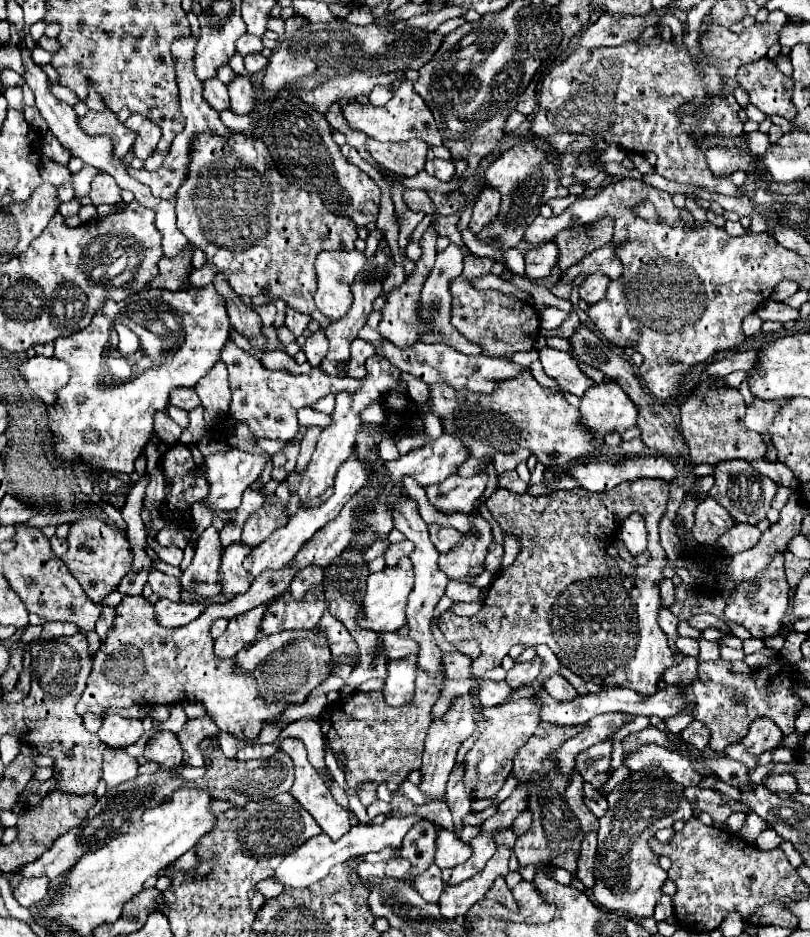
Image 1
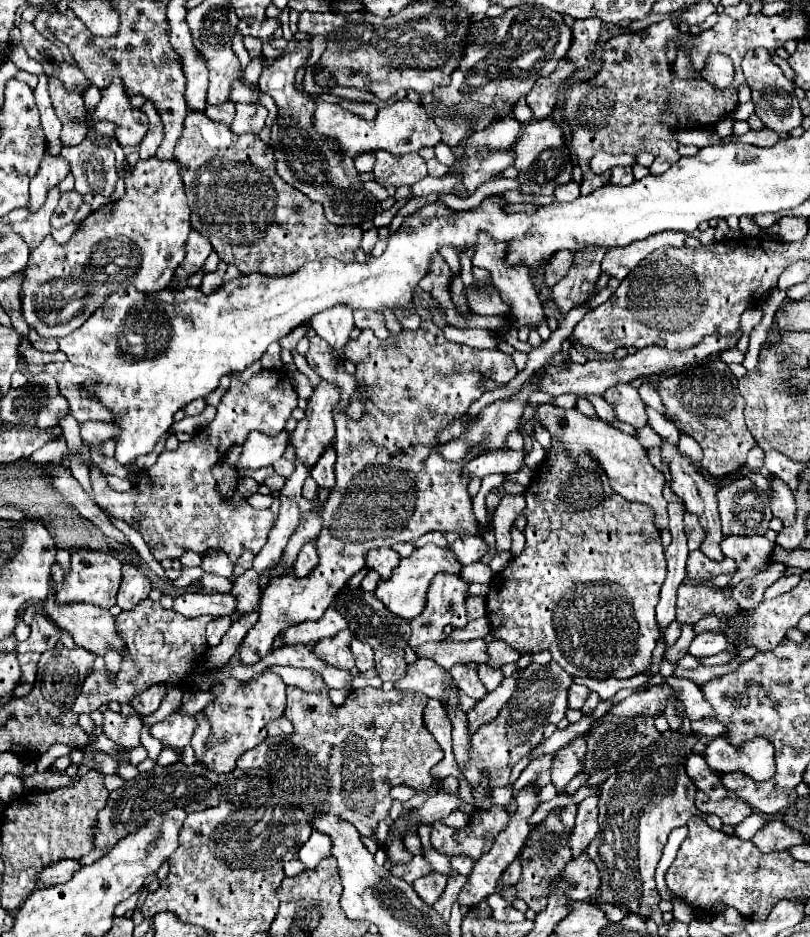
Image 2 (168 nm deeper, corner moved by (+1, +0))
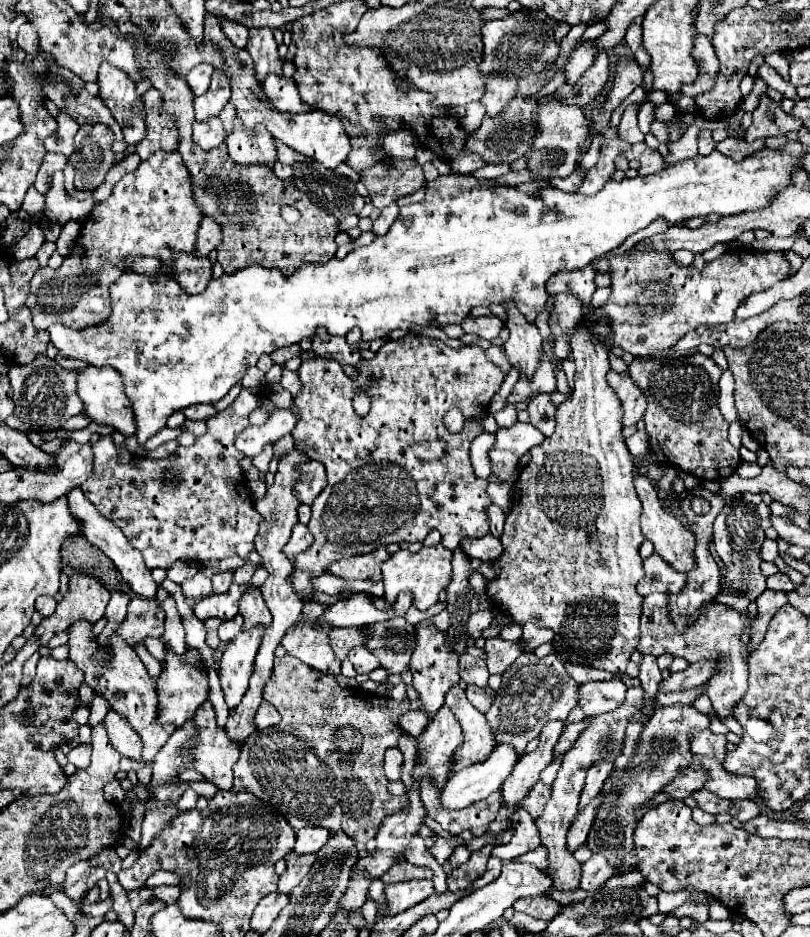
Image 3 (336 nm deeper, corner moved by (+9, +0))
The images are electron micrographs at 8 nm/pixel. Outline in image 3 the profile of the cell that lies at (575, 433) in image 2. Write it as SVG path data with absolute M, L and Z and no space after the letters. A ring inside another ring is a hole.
M635 477L635 489L637 489L637 495L643 503L643 513L641 513L641 531L645 535L645 539L649 539L655 547L655 553L665 559L665 563L669 563L675 571L681 571L681 573L687 573L691 571L697 561L695 561L695 535L691 531L687 531L685 527L681 527L681 523L661 507L659 499L657 499L657 491L655 487L643 479L643 477Z

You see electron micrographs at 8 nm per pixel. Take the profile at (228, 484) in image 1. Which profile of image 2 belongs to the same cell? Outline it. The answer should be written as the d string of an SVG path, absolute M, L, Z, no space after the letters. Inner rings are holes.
M251 431L251 435L247 437L243 445L243 453L239 461L233 467L235 479L243 479L247 471L257 471L261 467L273 465L283 455L287 443L289 443L287 431L281 431L275 437L259 433L259 431Z

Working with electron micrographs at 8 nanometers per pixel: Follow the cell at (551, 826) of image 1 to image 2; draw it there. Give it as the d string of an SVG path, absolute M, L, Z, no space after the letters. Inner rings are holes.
M561 807L549 811L549 815L531 829L527 845L523 847L519 861L521 861L521 877L515 883L517 897L521 897L535 913L543 911L547 905L547 885L551 877L555 877L567 863L573 859L569 847L569 833L571 829L561 821Z

